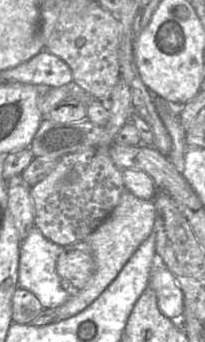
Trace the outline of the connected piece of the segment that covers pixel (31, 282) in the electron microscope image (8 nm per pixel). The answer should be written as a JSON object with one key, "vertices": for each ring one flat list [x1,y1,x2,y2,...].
{"vertices":[[35,226,21,243,18,265,18,287,33,293,43,308,55,309,64,304,70,297,70,294,60,286,61,277,56,271,57,258,62,250,62,246,48,240]]}

